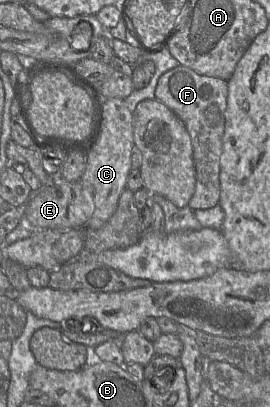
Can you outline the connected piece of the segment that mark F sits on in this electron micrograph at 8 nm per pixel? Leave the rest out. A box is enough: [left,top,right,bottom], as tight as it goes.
[155,64,228,210]

